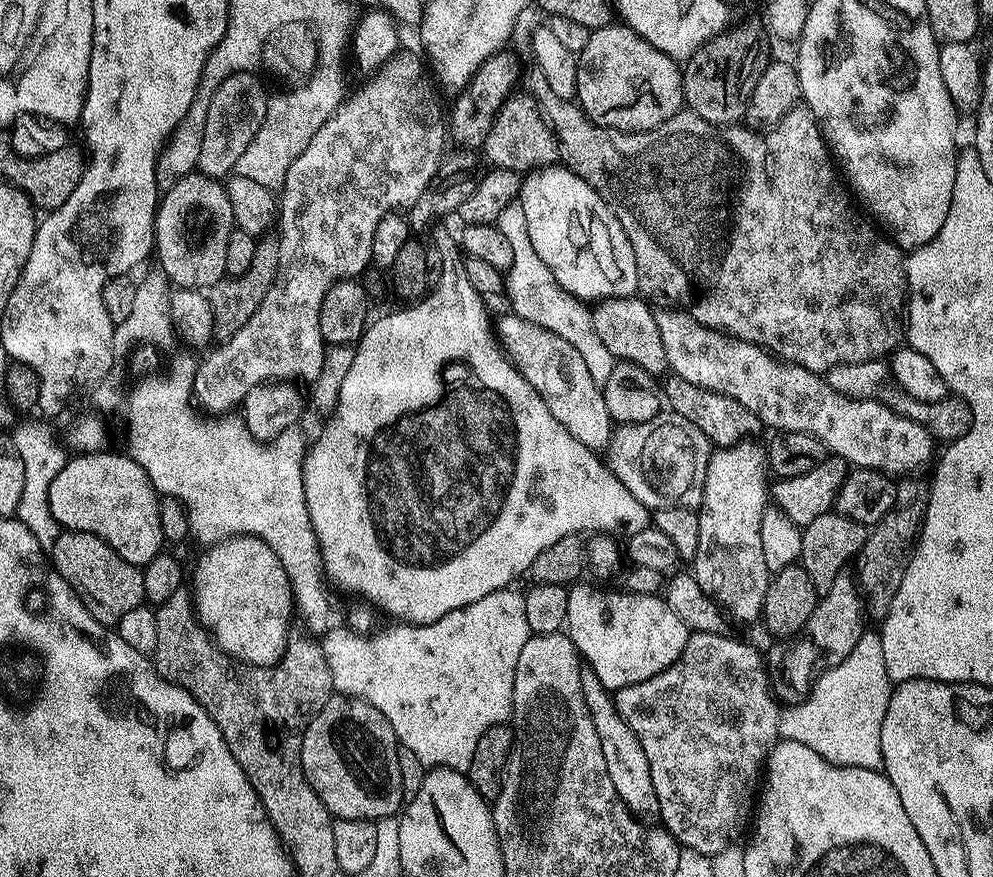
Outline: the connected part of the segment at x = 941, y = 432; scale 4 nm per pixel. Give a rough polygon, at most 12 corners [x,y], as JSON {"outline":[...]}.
{"outline":[[887,359],[839,364],[826,374],[843,396],[879,400],[937,441],[958,439],[970,406],[952,394],[918,402]]}

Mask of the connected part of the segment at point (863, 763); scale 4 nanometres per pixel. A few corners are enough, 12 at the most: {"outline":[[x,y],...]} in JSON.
{"outline":[[875,631],[780,714],[780,740],[881,771],[894,682]]}

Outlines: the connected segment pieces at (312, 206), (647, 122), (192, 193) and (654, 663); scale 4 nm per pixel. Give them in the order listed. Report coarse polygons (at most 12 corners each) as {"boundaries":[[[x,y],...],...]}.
{"boundaries":[[[397,51],[286,170],[254,318],[194,368],[228,414],[314,382],[322,298],[441,171],[434,76]],[[623,22],[590,31],[576,103],[619,132],[685,107],[681,65]],[[179,177],[158,200],[154,256],[176,288],[226,276],[228,189]],[[568,591],[566,635],[604,688],[662,674],[690,629],[659,595]]]}

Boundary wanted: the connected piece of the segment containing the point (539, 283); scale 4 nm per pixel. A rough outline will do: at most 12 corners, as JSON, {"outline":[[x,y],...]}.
{"outline":[[518,202],[495,225],[514,254],[511,315],[564,338],[603,386],[618,361],[592,308],[562,286],[530,242]]}

